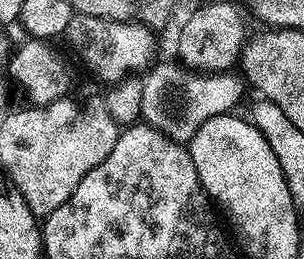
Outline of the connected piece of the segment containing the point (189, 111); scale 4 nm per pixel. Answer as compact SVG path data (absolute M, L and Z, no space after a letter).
M180 62L154 64L142 78L140 107L144 124L151 126L177 144L186 144L204 123L215 115L232 112L242 95L244 80L233 71L208 73L194 70Z

